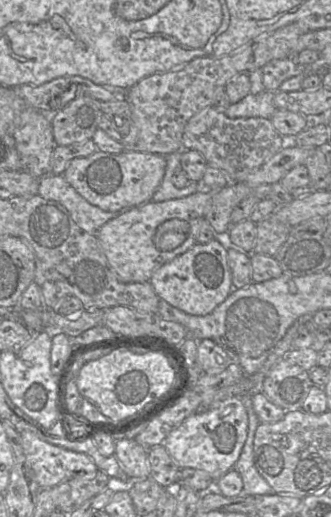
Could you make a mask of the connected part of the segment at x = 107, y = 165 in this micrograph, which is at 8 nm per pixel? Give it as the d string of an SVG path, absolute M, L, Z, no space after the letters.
M98 151L87 157L72 159L62 176L92 205L110 212L121 212L152 200L165 176L165 156L143 152L110 154Z

